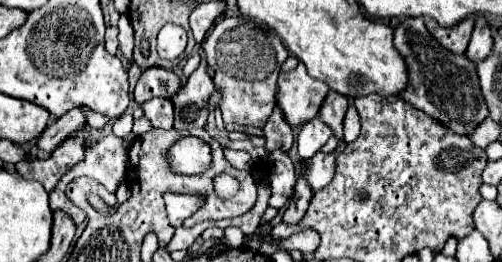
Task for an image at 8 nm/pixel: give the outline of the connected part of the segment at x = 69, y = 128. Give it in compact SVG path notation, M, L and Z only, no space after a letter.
M71 109L71 111L67 111L67 115L61 115L51 125L47 125L47 129L37 139L37 147L41 151L51 153L57 145L61 145L71 133L75 133L83 125L85 125L83 111L81 109Z

